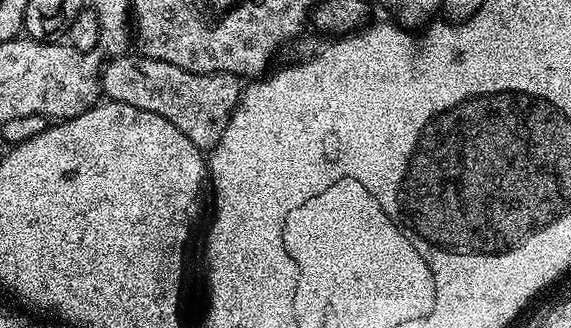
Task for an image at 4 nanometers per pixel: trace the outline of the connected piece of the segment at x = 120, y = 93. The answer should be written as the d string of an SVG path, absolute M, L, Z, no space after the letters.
M139 54L111 57L103 65L99 78L103 95L108 100L138 106L166 118L166 122L174 122L174 126L178 126L178 130L182 130L182 134L201 150L216 147L230 122L232 111L240 104L242 91L241 77L229 72L191 72Z

